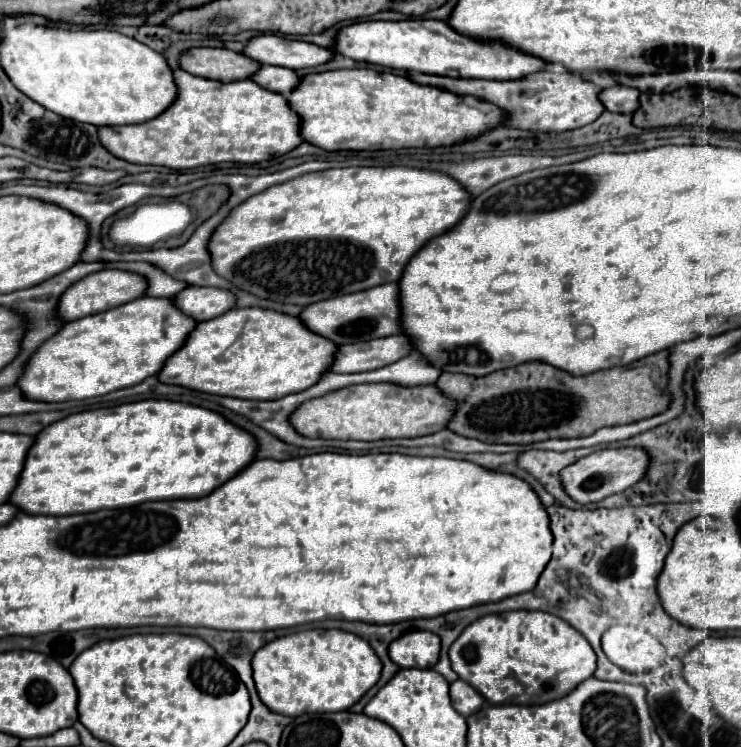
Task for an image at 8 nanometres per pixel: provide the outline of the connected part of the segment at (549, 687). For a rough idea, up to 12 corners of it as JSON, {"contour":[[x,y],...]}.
{"contour":[[536,610],[490,614],[450,662],[490,704],[546,704],[596,670],[588,640]]}

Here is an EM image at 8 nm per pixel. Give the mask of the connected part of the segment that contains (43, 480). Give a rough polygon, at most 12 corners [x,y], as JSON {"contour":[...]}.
{"contour":[[170,400],[72,414],[8,498],[82,514],[202,498],[254,460]]}

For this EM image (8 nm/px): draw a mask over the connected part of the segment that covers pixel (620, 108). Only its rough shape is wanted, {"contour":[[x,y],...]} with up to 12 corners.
{"contour":[[610,86],[602,104],[616,114],[638,110],[638,90]]}

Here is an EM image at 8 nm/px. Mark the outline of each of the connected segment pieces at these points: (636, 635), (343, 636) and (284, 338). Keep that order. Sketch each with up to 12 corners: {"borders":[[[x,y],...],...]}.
{"borders":[[[634,626],[602,636],[610,662],[626,672],[662,664],[664,646]],[[344,630],[276,638],[252,658],[284,716],[354,706],[380,678]],[[230,308],[158,380],[272,400],[310,388],[336,344],[300,318]]]}

